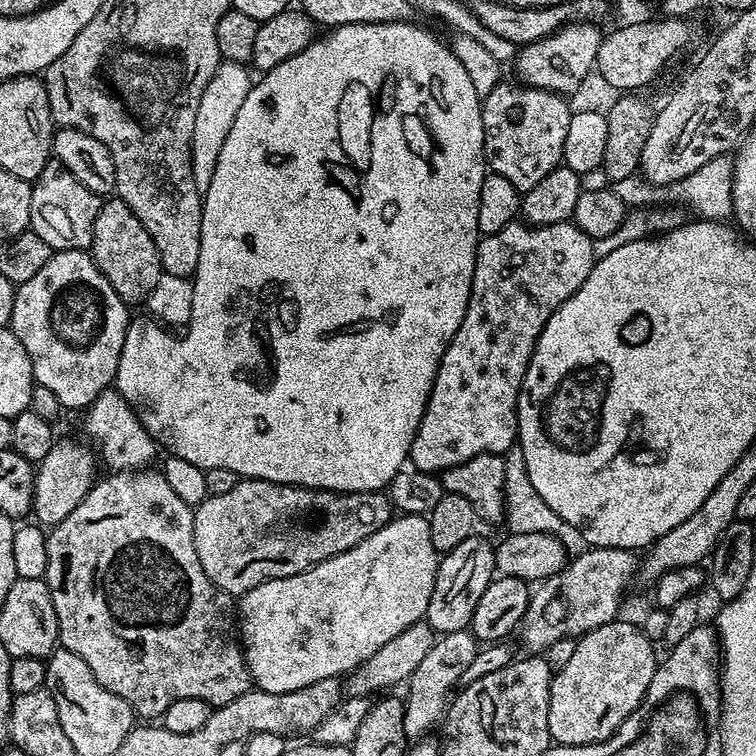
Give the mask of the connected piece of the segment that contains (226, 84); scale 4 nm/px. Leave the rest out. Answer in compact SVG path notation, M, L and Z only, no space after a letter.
M222 62L214 78L206 82L206 90L202 90L192 135L192 177L201 190L210 186L210 178L218 162L218 150L222 150L222 142L226 142L226 134L230 134L230 126L234 126L234 118L238 118L238 110L242 110L242 102L246 102L246 94L250 94L252 89L254 80L248 77L248 70L242 64Z

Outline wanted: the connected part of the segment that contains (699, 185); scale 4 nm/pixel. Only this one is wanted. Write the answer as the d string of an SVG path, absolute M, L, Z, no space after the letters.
M731 155L710 158L706 166L698 166L694 174L682 178L677 184L657 186L648 183L643 175L637 174L630 178L615 181L614 191L618 198L632 210L640 210L645 206L656 206L659 200L677 200L685 204L693 213L693 217L701 220L727 221L732 216L732 179L734 178L734 160Z

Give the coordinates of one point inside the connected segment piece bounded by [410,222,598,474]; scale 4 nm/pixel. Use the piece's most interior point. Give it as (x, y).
(522, 274)

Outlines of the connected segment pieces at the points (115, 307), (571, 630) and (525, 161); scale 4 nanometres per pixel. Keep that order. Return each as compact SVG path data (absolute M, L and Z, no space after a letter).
M87 251L58 252L30 278L30 282L16 288L14 310L10 330L22 342L26 354L32 363L32 379L36 384L46 386L54 398L58 398L61 409L87 409L98 398L98 394L109 391L116 379L118 358L122 354L122 342L130 323L129 305L125 304L118 294L114 294L114 286L106 282L102 270L98 270Z
M589 547L588 552L581 556L573 555L565 568L543 581L540 588L531 593L528 601L528 609L524 619L518 629L518 636L524 639L527 651L532 654L540 654L558 642L559 639L568 637L579 638L584 633L594 630L598 626L610 623L617 619L620 608L620 599L624 596L624 591L628 588L628 583L638 572L638 556L635 551L627 548L594 548Z
M502 82L494 86L494 90L483 97L480 113L484 127L485 165L502 178L514 182L523 194L538 186L550 170L561 167L572 112L569 101L558 93L515 83Z

